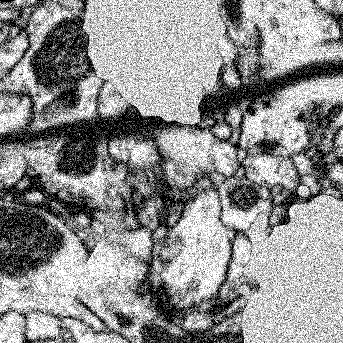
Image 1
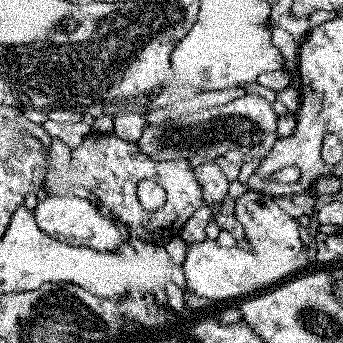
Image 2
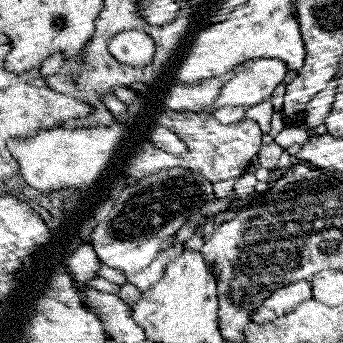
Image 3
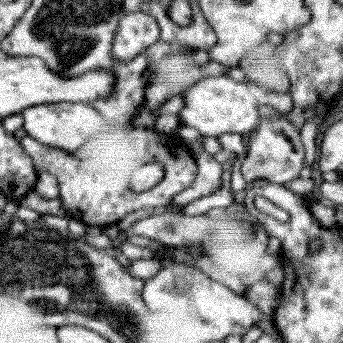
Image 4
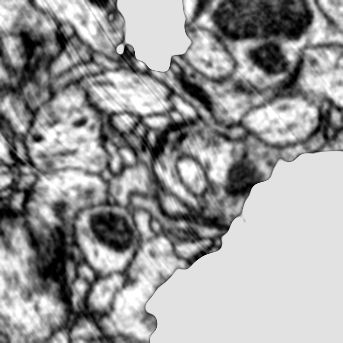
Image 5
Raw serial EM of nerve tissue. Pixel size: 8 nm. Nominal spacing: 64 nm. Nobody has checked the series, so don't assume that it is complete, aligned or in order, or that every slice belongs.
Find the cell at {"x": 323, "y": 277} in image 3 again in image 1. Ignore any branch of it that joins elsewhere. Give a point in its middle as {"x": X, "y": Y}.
{"x": 7, "y": 335}

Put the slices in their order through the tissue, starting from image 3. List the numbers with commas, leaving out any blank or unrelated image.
3, 2, 4, 5, 1

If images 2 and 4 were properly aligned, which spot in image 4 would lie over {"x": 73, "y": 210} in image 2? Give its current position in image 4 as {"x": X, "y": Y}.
{"x": 62, "y": 135}

